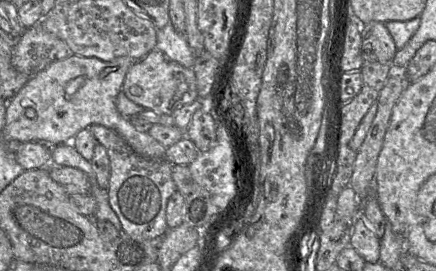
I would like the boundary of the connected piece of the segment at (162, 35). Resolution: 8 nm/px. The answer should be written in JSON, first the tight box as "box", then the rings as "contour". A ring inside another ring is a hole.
{"box":[156,22,196,68],"contour":[[[171,22],[157,30],[156,49],[186,68],[193,68],[195,64],[196,57],[186,38],[175,30]]]}

